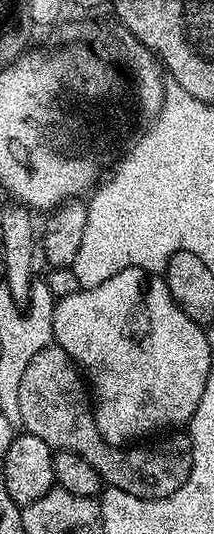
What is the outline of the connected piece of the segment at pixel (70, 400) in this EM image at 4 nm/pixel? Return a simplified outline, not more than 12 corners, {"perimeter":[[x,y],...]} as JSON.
{"perimeter":[[55,344],[18,384],[19,425],[82,456],[105,487],[162,498],[191,474],[188,436],[141,450],[98,432],[81,371]]}

